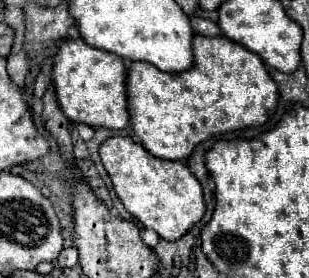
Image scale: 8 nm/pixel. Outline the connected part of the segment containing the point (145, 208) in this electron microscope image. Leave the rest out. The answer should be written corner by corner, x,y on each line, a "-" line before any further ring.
129,136
107,138
101,144
99,154
125,210
135,216
145,228
155,230
161,238
177,240
203,218
203,190
185,162
155,158

